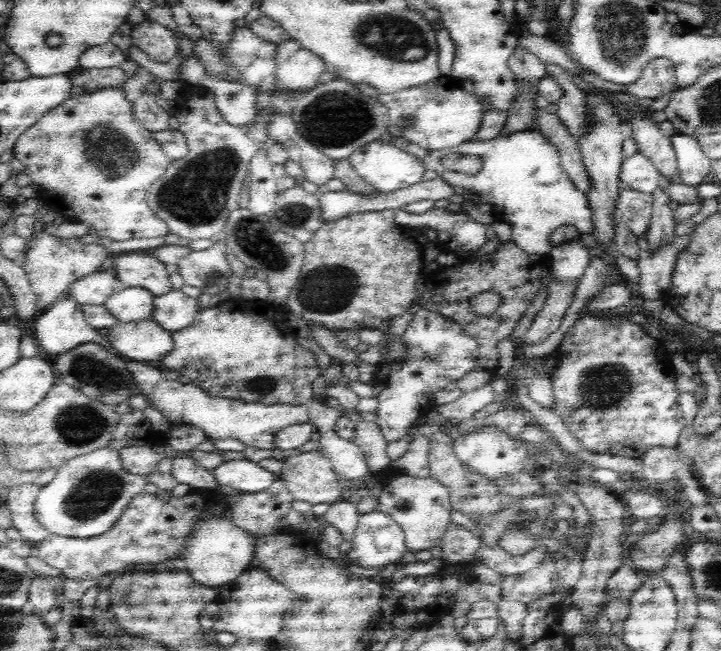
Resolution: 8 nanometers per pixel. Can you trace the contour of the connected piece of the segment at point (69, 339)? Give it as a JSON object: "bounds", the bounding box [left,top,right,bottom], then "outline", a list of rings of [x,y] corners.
{"bounds":[35,294,109,360],"outline":[[[68,294],[35,319],[35,337],[45,358],[51,360],[59,352],[72,350],[86,342],[109,345],[106,338],[88,325],[83,309],[84,305]]]}

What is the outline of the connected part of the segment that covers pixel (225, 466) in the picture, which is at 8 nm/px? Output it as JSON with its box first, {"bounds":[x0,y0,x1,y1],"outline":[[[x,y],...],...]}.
{"bounds":[212,458,278,493],"outline":[[[247,458],[226,461],[212,471],[218,483],[245,493],[264,492],[278,479],[276,473]]]}

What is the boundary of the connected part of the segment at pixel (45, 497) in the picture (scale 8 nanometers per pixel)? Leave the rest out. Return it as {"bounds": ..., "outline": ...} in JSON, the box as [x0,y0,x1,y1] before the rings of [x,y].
{"bounds":[34,446,148,537],"outline":[[[107,446],[69,460],[58,468],[54,480],[40,490],[34,515],[49,533],[67,537],[89,537],[107,531],[138,493],[148,476],[134,476],[124,470],[118,452]]]}

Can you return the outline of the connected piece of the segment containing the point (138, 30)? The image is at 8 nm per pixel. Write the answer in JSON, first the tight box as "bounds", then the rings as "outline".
{"bounds":[131,18,178,62],"outline":[[[145,18],[131,28],[131,44],[156,62],[169,62],[177,53],[178,40],[174,35],[174,31]]]}

